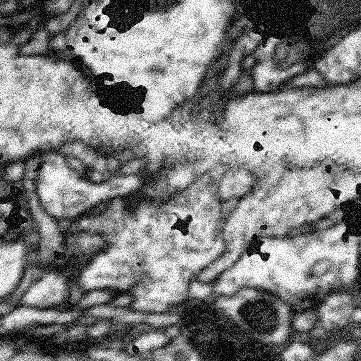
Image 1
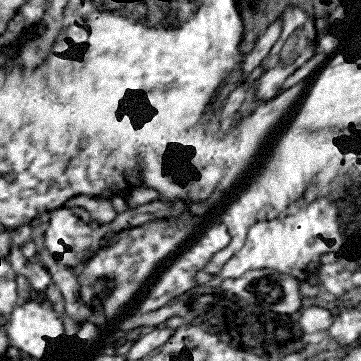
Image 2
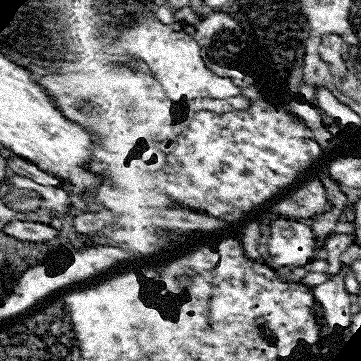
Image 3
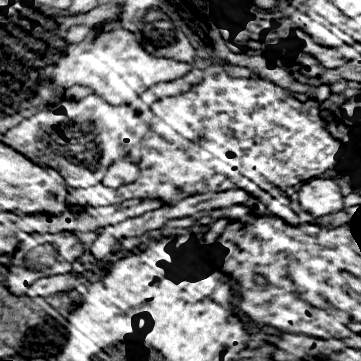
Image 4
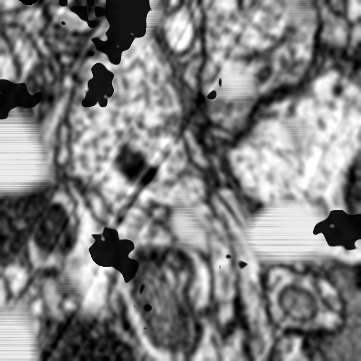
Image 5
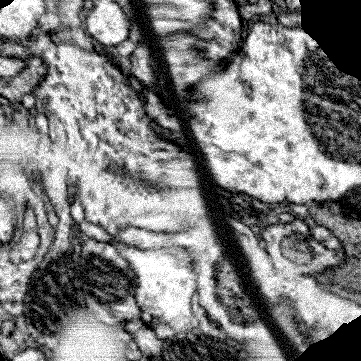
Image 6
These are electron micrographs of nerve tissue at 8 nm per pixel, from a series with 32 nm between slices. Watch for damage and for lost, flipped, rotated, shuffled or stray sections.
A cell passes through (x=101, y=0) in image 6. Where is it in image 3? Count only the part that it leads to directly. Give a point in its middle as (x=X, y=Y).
(x=291, y=244)

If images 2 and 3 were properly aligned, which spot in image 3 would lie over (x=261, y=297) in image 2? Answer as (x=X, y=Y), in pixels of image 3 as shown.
(x=235, y=44)

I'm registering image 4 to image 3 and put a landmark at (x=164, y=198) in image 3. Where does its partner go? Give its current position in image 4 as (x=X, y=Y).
(x=160, y=197)

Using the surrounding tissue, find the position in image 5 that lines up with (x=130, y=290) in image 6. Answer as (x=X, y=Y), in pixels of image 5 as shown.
(x=65, y=247)

